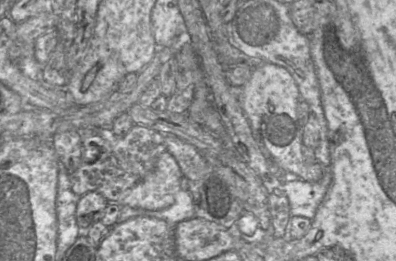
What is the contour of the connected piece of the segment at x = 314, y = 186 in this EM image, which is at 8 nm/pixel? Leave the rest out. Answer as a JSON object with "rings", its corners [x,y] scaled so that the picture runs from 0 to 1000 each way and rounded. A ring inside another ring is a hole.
{"rings":[[[833,636],[818,648],[816,678],[801,697],[740,690],[715,701],[735,828],[763,828],[790,843],[836,697],[838,648]]]}

